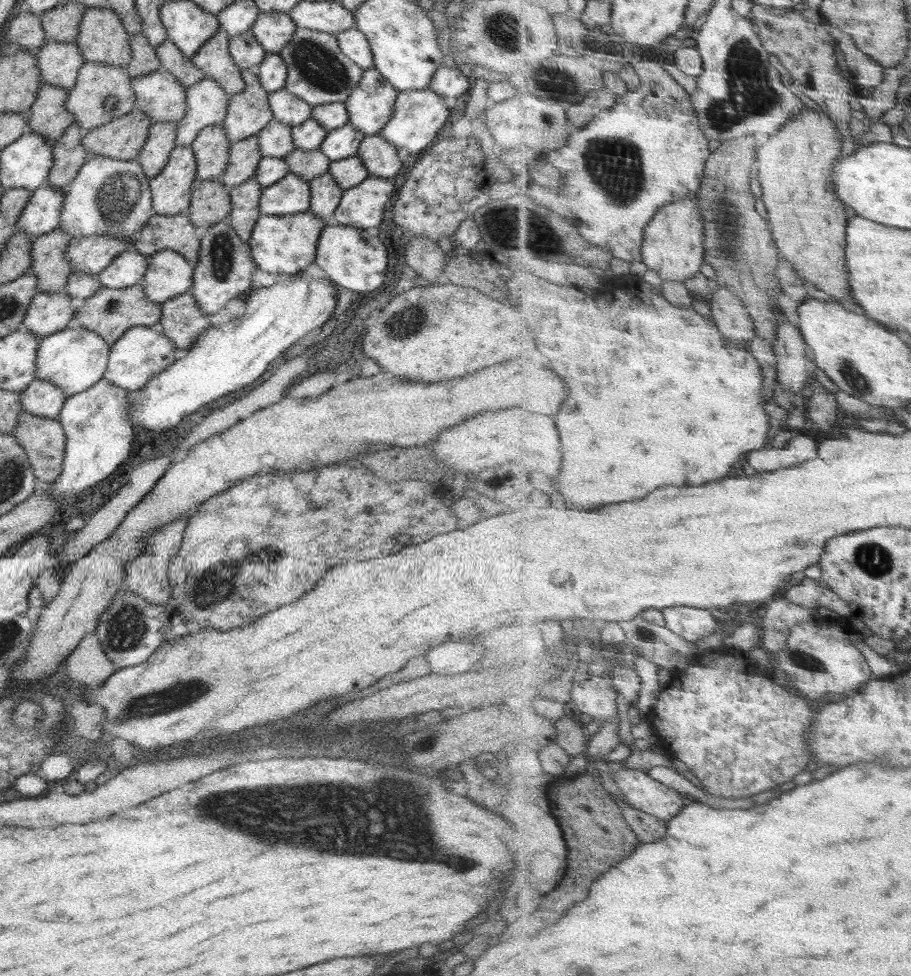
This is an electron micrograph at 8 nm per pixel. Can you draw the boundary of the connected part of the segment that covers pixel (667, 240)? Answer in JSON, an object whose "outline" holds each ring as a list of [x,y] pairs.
{"outline":[[[696,194],[688,199],[672,202],[660,208],[659,214],[647,226],[647,239],[643,246],[644,263],[660,274],[663,282],[694,279],[700,274],[707,259],[707,228]]]}

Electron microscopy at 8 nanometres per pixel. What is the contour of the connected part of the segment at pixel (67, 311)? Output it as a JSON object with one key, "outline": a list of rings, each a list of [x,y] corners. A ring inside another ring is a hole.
{"outline":[[[37,292],[32,299],[24,320],[23,328],[38,337],[50,336],[73,324],[76,302],[68,292]]]}

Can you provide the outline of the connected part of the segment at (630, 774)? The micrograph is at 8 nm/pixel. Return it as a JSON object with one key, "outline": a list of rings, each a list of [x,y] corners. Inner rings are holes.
{"outline":[[[620,770],[611,775],[622,792],[619,797],[644,812],[654,813],[670,821],[685,807],[674,788],[652,779],[649,773],[642,770]]]}

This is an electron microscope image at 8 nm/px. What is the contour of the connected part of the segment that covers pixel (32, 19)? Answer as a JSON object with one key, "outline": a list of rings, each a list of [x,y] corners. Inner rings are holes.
{"outline":[[[23,11],[8,24],[6,40],[18,44],[24,51],[37,52],[47,38],[38,17]]]}

